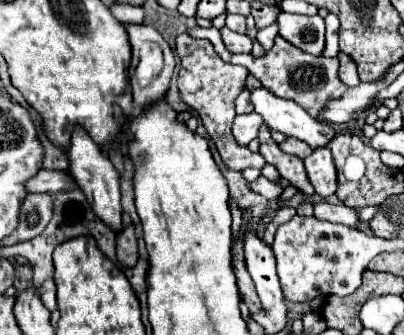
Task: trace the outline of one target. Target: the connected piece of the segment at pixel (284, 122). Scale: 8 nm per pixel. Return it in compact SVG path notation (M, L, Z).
M263 87L247 89L247 91L251 93L251 103L255 107L255 113L263 117L269 129L281 131L289 137L297 137L309 143L313 149L325 147L335 137L335 131L331 125L325 125L319 119L313 119L295 101L277 97L275 93Z

